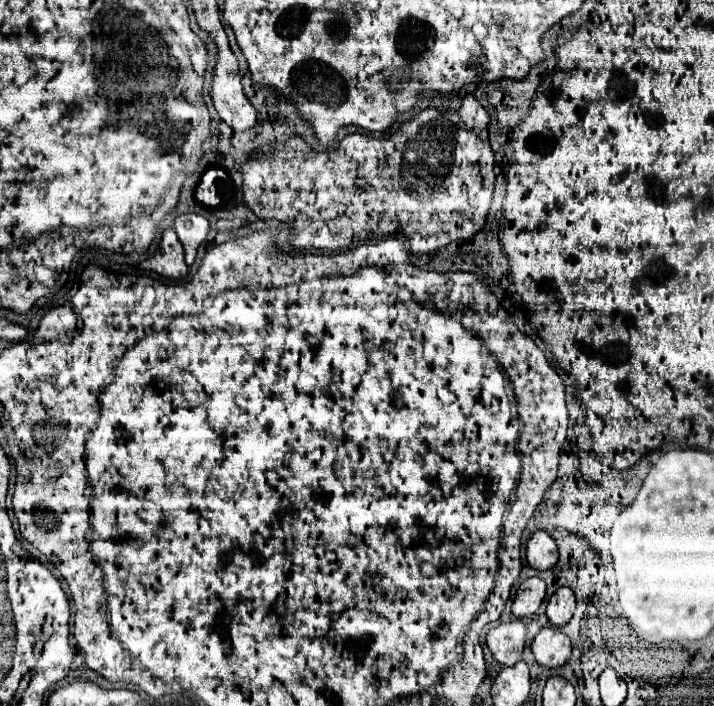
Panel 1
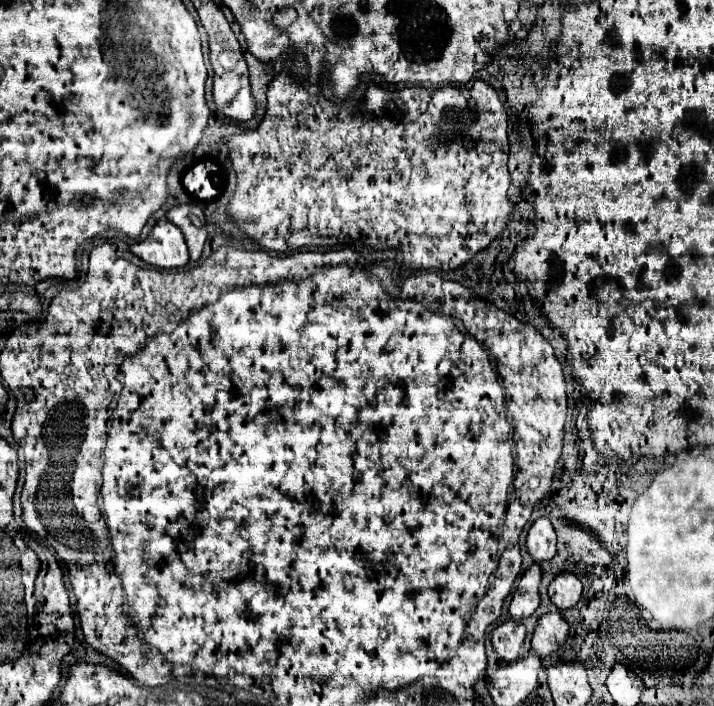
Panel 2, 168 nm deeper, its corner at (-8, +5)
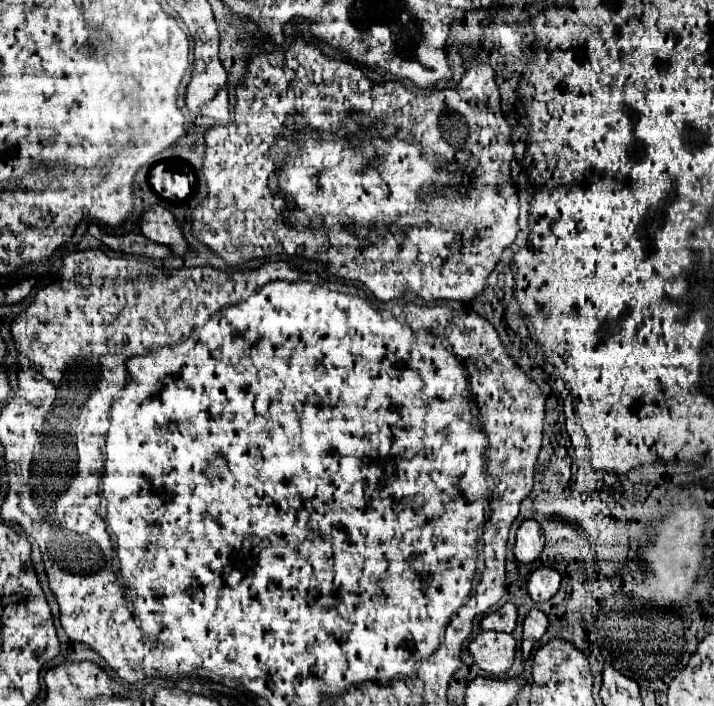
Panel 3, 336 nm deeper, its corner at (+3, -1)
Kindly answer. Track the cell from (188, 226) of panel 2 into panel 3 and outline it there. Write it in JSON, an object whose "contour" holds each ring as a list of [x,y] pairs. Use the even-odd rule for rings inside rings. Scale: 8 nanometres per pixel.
{"contour":[[[161,204],[151,206],[141,216],[139,228],[141,228],[141,234],[147,236],[149,240],[167,244],[175,252],[175,256],[181,256],[183,258],[183,256],[187,256],[191,252],[191,246],[187,244],[185,234],[181,230],[177,218],[173,216],[171,210],[167,210]]]}

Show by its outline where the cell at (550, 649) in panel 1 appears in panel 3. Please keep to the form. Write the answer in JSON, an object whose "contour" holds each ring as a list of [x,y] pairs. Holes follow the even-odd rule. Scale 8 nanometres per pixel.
{"contour":[[[533,608],[527,614],[527,618],[523,622],[523,644],[521,644],[521,652],[523,652],[525,660],[529,660],[533,644],[547,632],[547,626],[549,626],[549,620],[539,608]]]}

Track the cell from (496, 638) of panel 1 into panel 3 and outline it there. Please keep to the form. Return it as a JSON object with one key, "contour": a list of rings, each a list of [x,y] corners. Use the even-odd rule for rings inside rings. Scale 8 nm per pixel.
{"contour":[[[481,632],[471,640],[469,650],[479,664],[493,676],[503,676],[515,658],[515,638],[505,632]]]}

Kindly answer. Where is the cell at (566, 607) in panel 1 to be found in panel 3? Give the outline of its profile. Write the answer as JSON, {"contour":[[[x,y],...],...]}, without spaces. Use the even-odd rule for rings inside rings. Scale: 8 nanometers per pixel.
{"contour":[[[537,568],[529,576],[527,592],[533,598],[533,602],[539,604],[539,602],[547,602],[549,598],[553,598],[559,590],[559,584],[561,584],[561,574],[557,570]]]}

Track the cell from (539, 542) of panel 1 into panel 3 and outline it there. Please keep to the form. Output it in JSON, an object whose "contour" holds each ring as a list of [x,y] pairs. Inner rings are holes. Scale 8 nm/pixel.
{"contour":[[[525,520],[517,530],[517,540],[513,546],[519,564],[533,564],[539,560],[543,550],[543,530],[535,520]]]}

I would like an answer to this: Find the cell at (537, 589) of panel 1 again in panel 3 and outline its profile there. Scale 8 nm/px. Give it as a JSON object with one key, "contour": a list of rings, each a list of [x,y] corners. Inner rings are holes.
{"contour":[[[507,602],[499,610],[487,614],[481,622],[483,630],[497,630],[497,632],[513,632],[517,624],[517,608],[515,604]]]}

